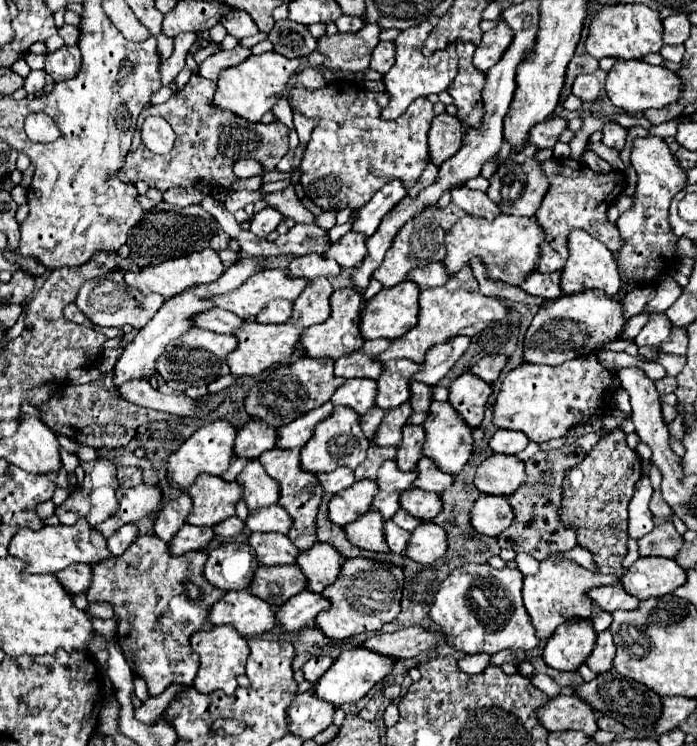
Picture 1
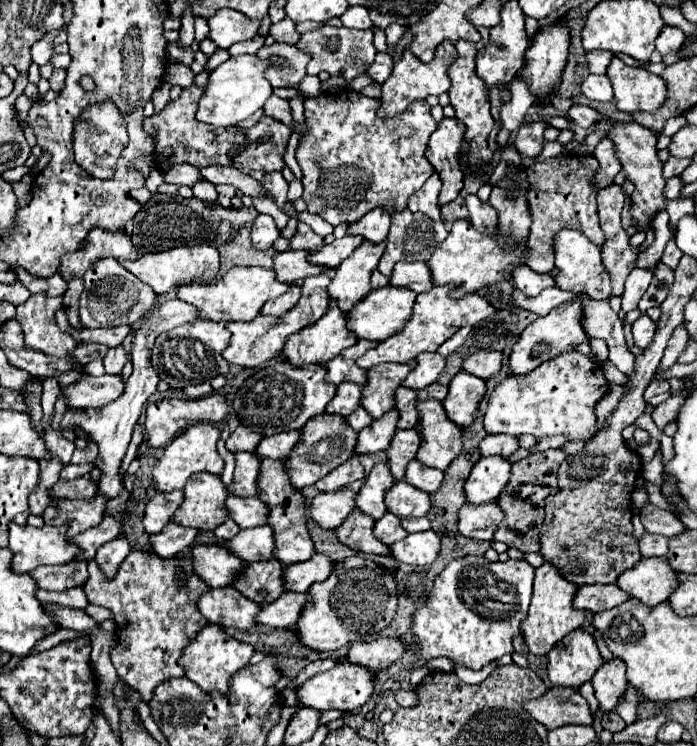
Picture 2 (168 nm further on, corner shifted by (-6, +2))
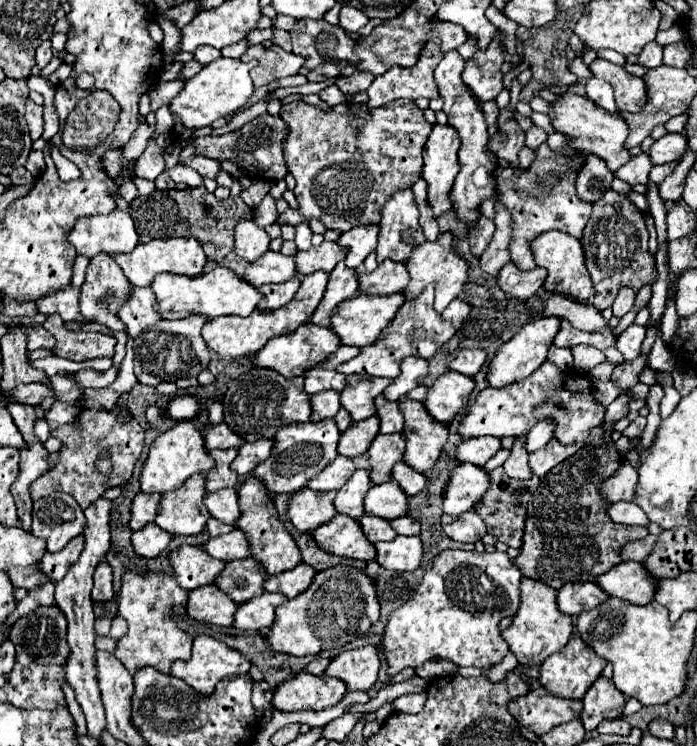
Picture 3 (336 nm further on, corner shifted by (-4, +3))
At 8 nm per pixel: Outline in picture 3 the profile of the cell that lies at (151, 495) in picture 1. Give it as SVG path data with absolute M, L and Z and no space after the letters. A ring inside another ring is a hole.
M79 534L73 540L69 540L69 544L61 552L55 554L47 552L39 566L43 566L43 572L47 572L47 576L51 576L53 582L59 582L67 574L67 568L71 568L75 560L79 560L79 554L83 552L83 544L85 544L85 536Z

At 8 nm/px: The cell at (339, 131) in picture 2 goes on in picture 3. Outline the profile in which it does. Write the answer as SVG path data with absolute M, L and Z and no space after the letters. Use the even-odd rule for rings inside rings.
M303 100L291 102L281 108L281 118L289 126L289 136L283 142L287 170L297 180L295 196L299 202L297 210L287 210L279 216L279 224L299 224L309 222L311 218L321 220L327 228L347 232L361 224L379 224L383 204L399 190L407 190L421 178L423 170L423 146L431 134L431 124L425 120L423 110L417 108L413 100L395 100L395 108L383 106L369 110L367 104L351 104L343 102L333 106L331 110L321 110L317 106L309 106Z

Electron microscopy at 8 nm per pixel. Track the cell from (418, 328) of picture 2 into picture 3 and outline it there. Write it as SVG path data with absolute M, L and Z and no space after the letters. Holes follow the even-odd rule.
M433 286L425 288L417 298L407 300L393 322L381 332L381 336L361 348L361 354L357 358L351 358L349 362L337 366L339 372L343 374L363 374L363 376L385 376L385 378L395 378L401 372L401 362L407 356L419 356L419 358L433 358L435 352L451 338L455 332L461 328L465 318L471 312L471 304L465 300L453 300L443 312L435 312L433 308Z

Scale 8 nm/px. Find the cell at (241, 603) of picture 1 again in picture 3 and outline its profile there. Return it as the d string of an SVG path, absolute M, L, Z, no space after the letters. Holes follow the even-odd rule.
M201 586L189 592L187 614L199 622L209 622L215 626L233 626L233 616L239 604L231 600L223 590L211 586Z

